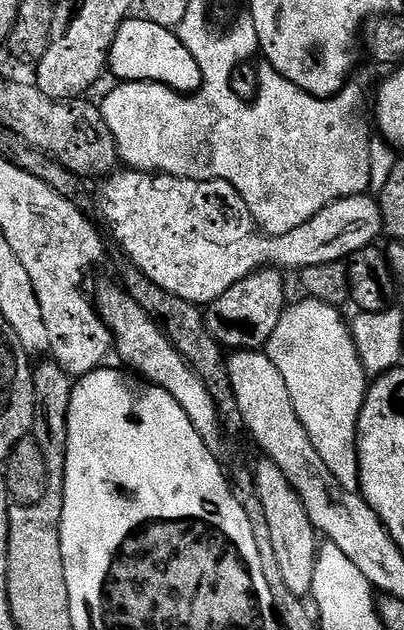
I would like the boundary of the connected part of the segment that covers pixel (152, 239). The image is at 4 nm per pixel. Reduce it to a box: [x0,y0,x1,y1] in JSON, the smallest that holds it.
[98,170,384,306]

